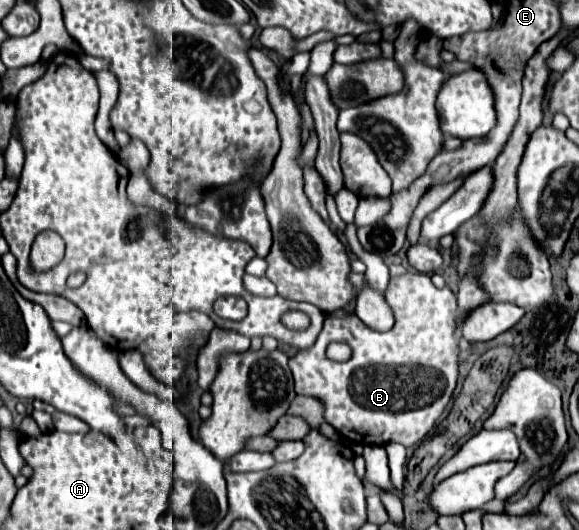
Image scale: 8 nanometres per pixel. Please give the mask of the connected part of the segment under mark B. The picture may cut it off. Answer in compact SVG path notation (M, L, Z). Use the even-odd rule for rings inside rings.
M405 272L403 276L391 278L387 290L383 292L385 302L393 310L395 326L387 332L369 330L355 316L355 298L343 308L345 316L337 318L325 314L323 330L319 332L315 344L291 356L289 368L295 378L295 392L303 396L317 398L325 408L325 422L337 428L337 432L359 444L399 442L403 446L413 446L421 442L429 430L435 426L437 418L443 414L457 382L459 368L459 340L457 340L457 300L455 294L445 288L435 288L431 278L421 272ZM331 342L345 342L351 346L351 358L347 362L333 362L325 356Z

